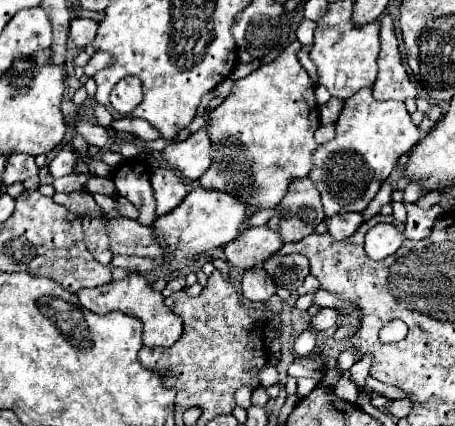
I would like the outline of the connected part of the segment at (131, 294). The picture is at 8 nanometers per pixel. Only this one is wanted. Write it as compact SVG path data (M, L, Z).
M131 273L129 277L125 277L123 281L117 281L117 283L107 283L107 285L93 287L93 289L81 289L77 293L77 297L79 297L81 305L91 309L93 313L121 311L121 313L141 319L141 323L145 325L145 341L143 341L145 347L151 347L151 349L153 347L171 347L183 333L181 317L177 317L175 313L171 313L165 307L161 293L153 291L151 285L139 273Z

